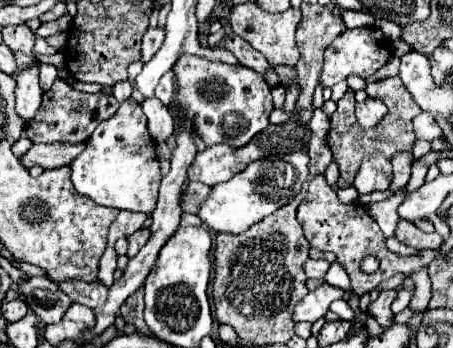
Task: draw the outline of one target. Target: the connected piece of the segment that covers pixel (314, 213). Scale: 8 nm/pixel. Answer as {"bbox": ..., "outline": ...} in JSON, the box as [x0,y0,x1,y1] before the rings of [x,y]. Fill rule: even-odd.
{"bbox":[297,174,437,296],"outline":[[[319,174],[311,180],[309,184],[309,190],[307,190],[307,196],[303,198],[303,202],[299,204],[297,208],[297,220],[309,240],[309,244],[321,252],[333,252],[337,256],[337,262],[343,266],[343,270],[349,274],[349,280],[351,280],[351,292],[355,292],[357,296],[363,296],[363,294],[369,294],[379,282],[395,276],[395,274],[413,274],[417,270],[421,270],[423,266],[429,266],[431,260],[437,256],[437,250],[421,250],[419,254],[415,256],[409,256],[409,258],[403,258],[403,256],[397,256],[393,252],[387,250],[385,246],[385,236],[383,232],[379,230],[377,222],[369,216],[369,212],[353,202],[353,204],[343,204],[335,190],[327,184],[325,176]],[[365,256],[377,256],[381,266],[375,274],[363,274],[359,270],[359,264]]]}

